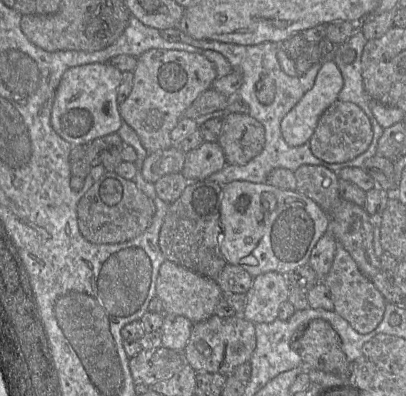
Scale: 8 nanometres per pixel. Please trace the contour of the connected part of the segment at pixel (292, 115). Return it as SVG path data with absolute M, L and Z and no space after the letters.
M333 61L320 68L313 87L287 113L281 122L281 133L290 147L309 143L321 115L338 100L343 77Z

